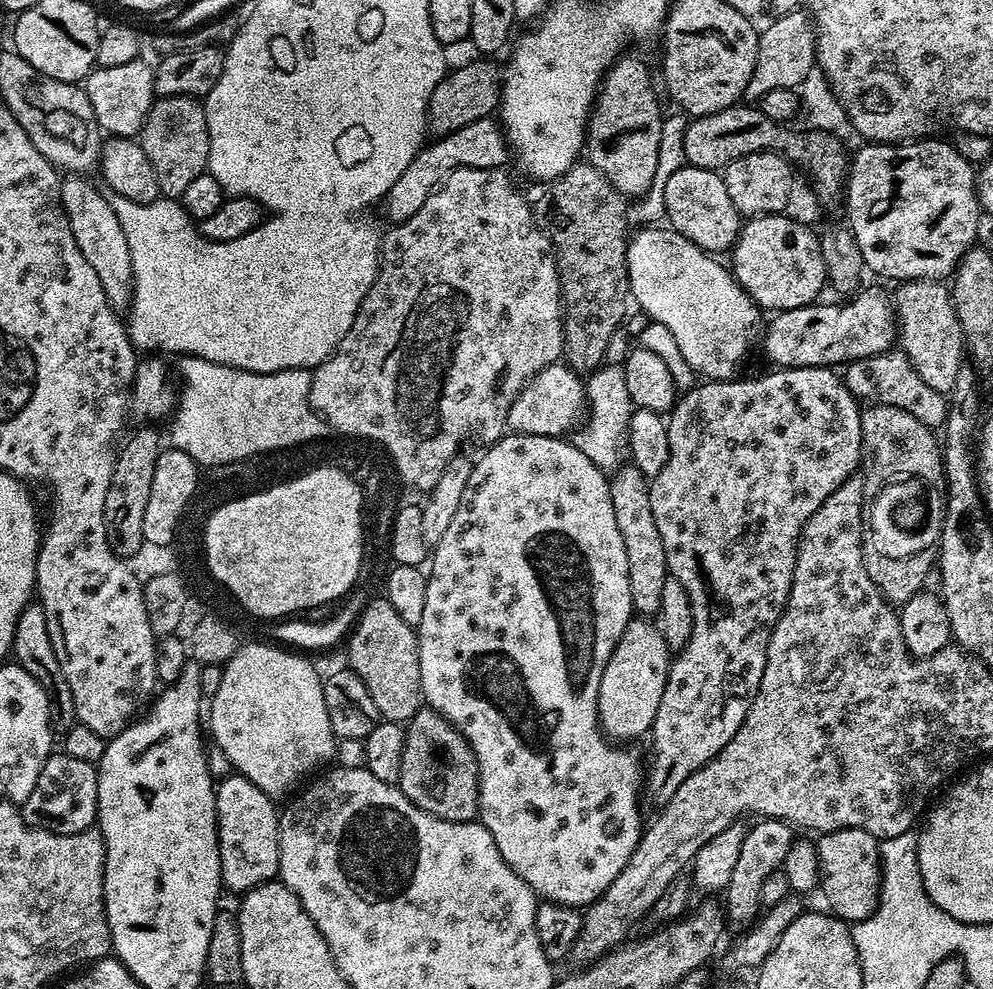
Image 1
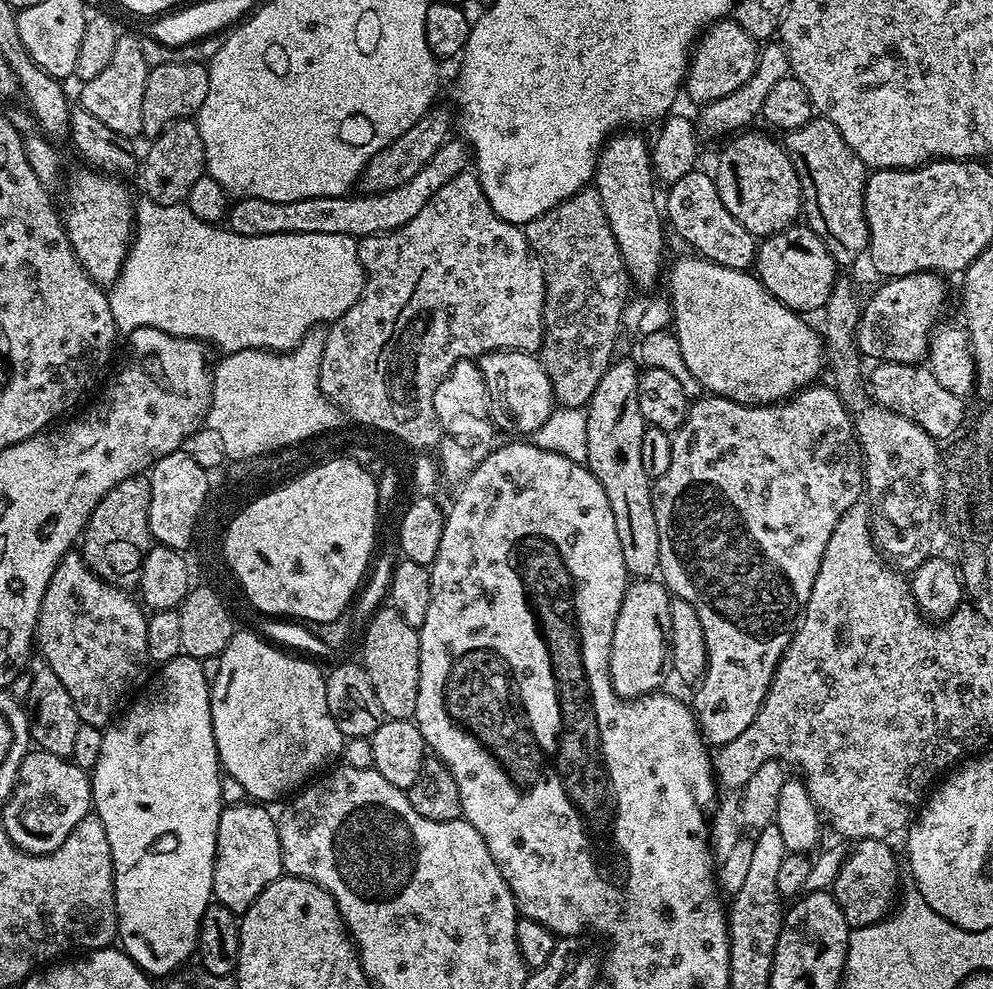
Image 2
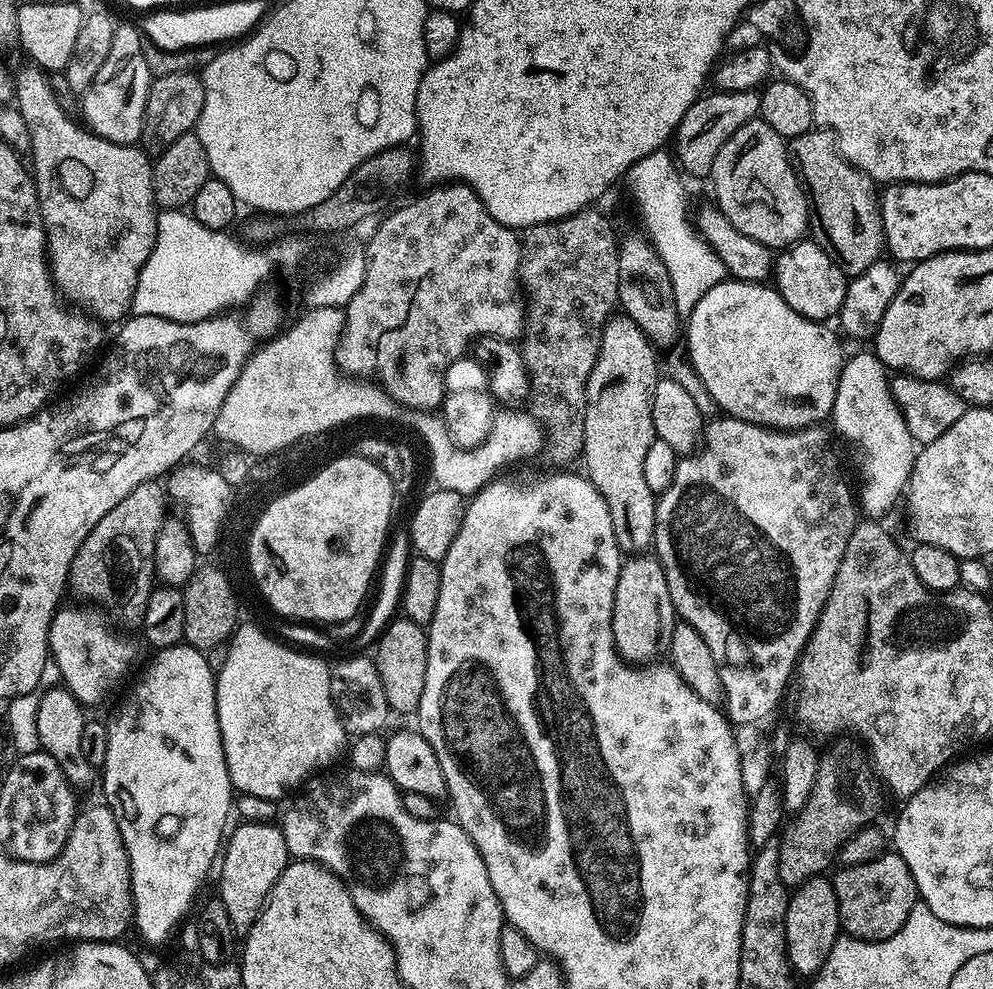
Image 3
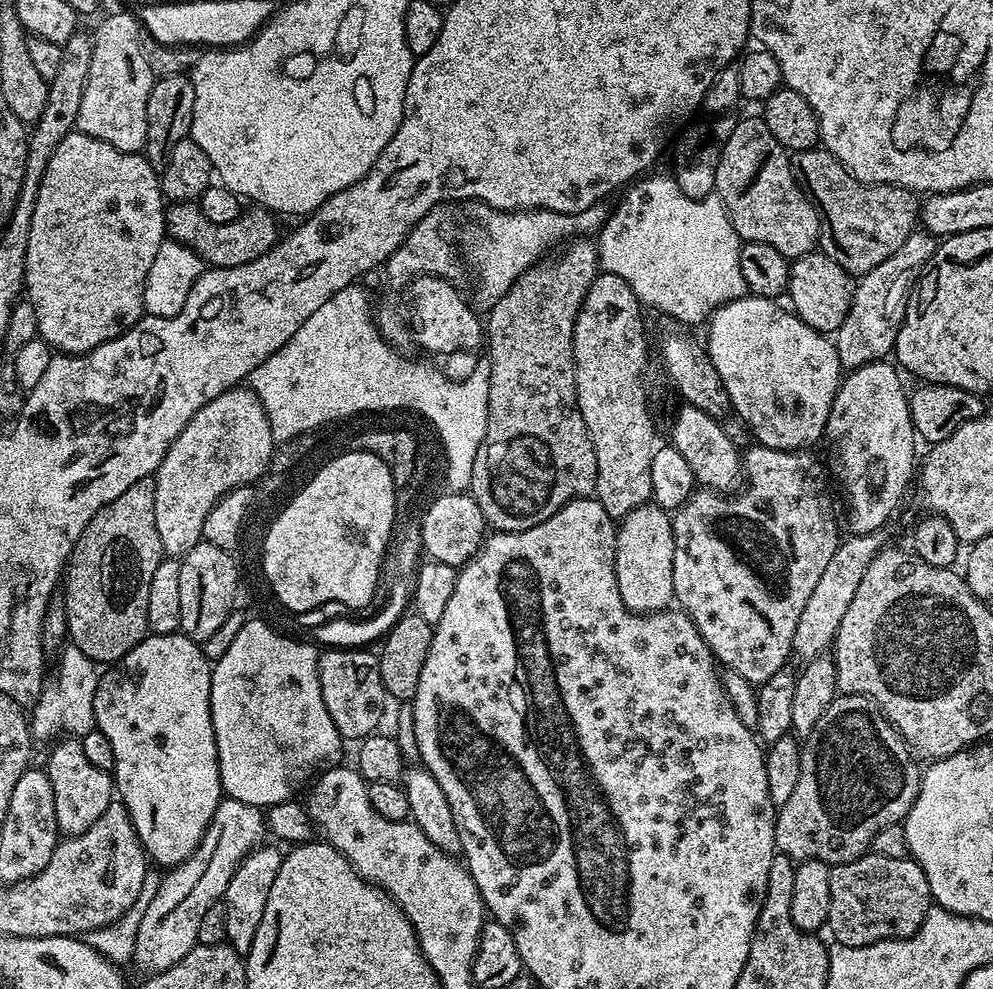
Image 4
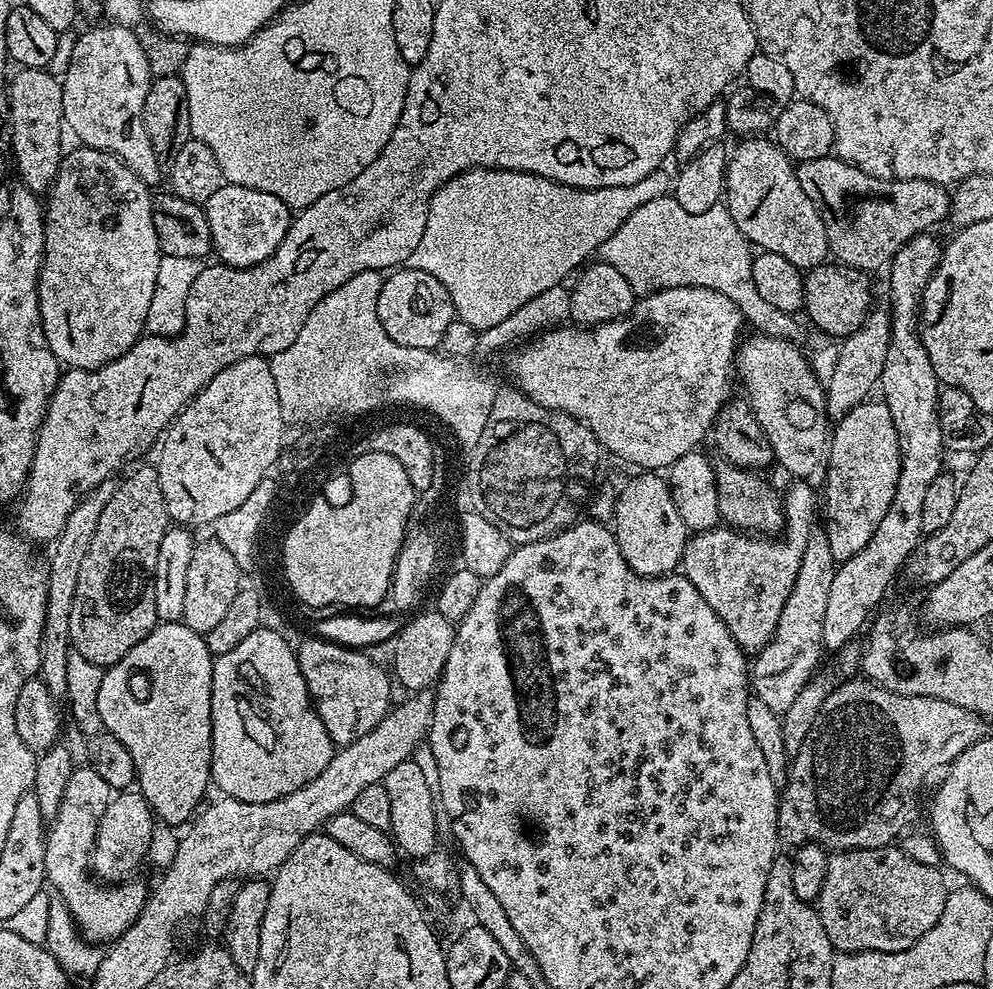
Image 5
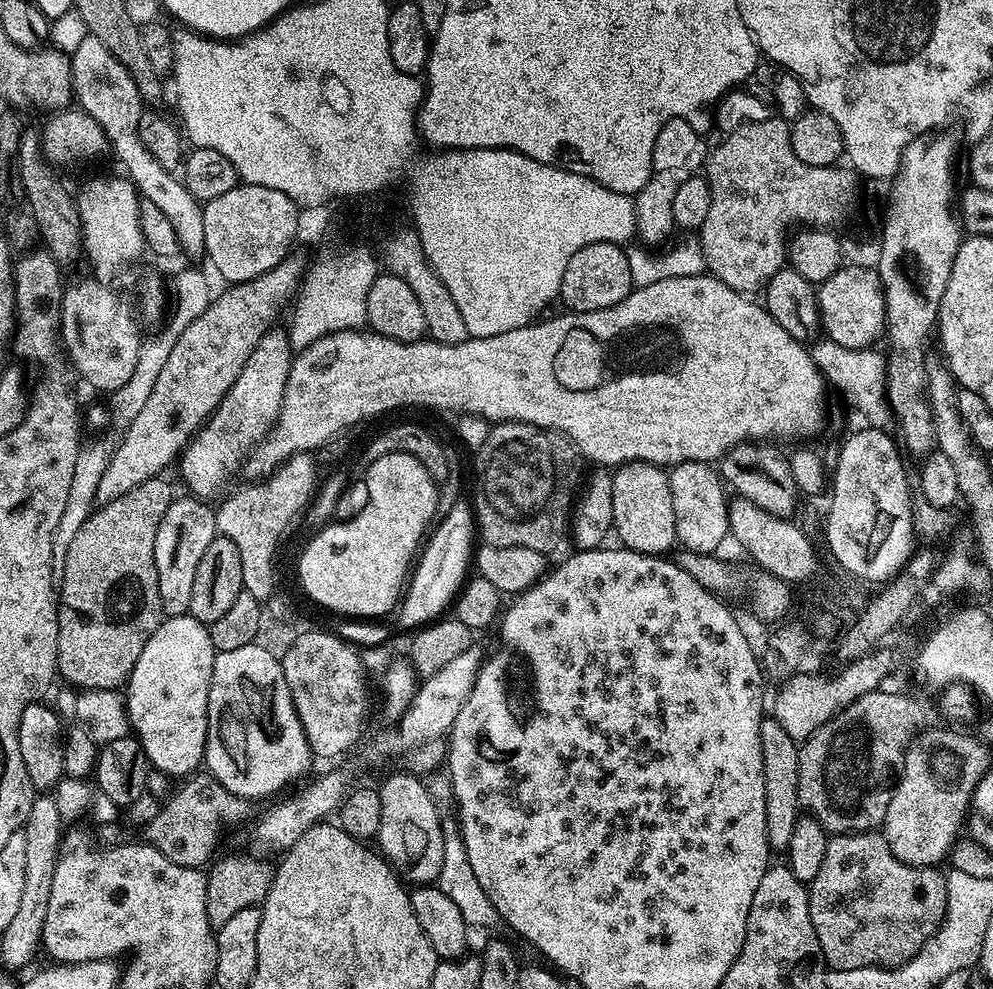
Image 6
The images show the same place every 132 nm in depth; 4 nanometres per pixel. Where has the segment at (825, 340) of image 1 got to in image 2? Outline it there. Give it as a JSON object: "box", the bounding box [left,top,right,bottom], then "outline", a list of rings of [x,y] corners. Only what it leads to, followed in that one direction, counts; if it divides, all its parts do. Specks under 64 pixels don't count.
{"box":[856,271,944,364],"outline":[[[935,271],[915,272],[909,276],[898,276],[884,282],[872,296],[869,304],[863,305],[860,325],[856,328],[856,347],[865,352],[872,362],[898,362],[920,364],[928,354],[928,337],[937,327],[940,307],[944,304],[944,284]]]}

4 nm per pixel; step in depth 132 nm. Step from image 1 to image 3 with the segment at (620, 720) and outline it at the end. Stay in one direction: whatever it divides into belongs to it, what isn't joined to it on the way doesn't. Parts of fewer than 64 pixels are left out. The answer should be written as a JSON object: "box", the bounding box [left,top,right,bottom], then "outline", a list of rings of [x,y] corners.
{"box":[612,554,678,662],"outline":[[[636,554],[633,560],[625,559],[620,566],[620,577],[614,594],[614,610],[612,611],[612,633],[617,651],[630,662],[646,662],[656,658],[669,647],[672,631],[678,623],[676,607],[670,598],[670,586],[664,573],[664,565],[652,554]]]}

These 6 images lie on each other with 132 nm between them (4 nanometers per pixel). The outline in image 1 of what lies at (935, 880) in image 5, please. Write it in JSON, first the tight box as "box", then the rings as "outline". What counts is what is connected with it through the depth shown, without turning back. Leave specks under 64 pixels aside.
{"box":[817,828,880,922],"outline":[[[843,828],[823,833],[817,841],[819,854],[818,885],[827,909],[845,922],[865,920],[872,916],[880,901],[880,845],[866,830]]]}

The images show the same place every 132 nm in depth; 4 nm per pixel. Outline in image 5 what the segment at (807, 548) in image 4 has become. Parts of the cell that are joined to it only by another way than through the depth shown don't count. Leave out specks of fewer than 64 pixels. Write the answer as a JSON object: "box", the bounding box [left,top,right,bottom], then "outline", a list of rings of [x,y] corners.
{"box":[682,482,818,653],"outline":[[[796,482],[789,490],[784,501],[784,531],[779,538],[757,538],[752,534],[737,532],[735,528],[717,526],[709,532],[697,532],[684,547],[682,574],[690,582],[694,582],[694,590],[706,598],[706,603],[722,622],[726,622],[726,630],[738,642],[745,653],[761,652],[770,642],[774,630],[778,626],[778,618],[782,614],[782,606],[786,606],[786,598],[790,598],[794,578],[798,578],[798,566],[802,566],[802,550],[806,550],[806,538],[814,530],[812,519],[816,516],[818,496],[812,493],[808,482]]]}

